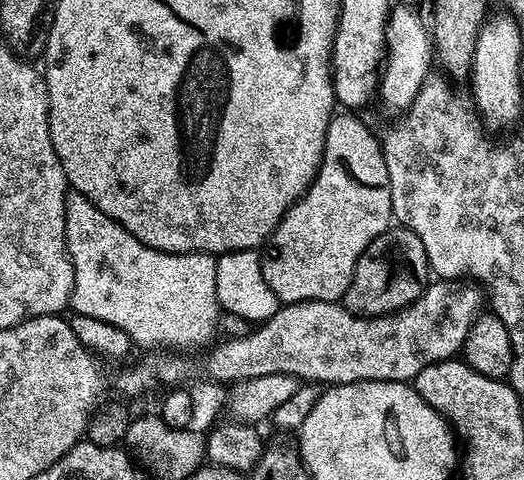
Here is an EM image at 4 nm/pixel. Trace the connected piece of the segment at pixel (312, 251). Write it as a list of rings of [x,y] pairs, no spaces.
[[[338,112],[331,118],[328,124],[328,132],[324,136],[324,148],[322,149],[322,163],[318,165],[316,176],[310,181],[305,193],[298,201],[293,202],[288,208],[286,215],[279,220],[278,225],[274,227],[274,233],[268,239],[268,247],[270,246],[270,255],[267,253],[262,260],[262,271],[264,272],[264,280],[268,280],[268,288],[272,288],[272,292],[278,297],[279,303],[289,304],[291,302],[338,302],[346,295],[348,284],[352,280],[352,276],[356,272],[356,264],[367,253],[366,250],[370,245],[377,243],[381,239],[382,234],[391,229],[392,215],[392,192],[390,191],[390,173],[388,172],[388,164],[384,160],[384,152],[382,151],[382,143],[379,136],[373,134],[354,112]]]

